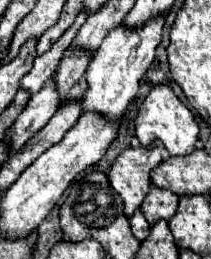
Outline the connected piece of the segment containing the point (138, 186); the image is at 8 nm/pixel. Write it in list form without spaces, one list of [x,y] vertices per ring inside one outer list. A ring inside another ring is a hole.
[[[154,142],[150,148],[126,148],[108,172],[112,188],[124,200],[124,214],[130,218],[150,190],[150,172],[162,162],[162,144]]]

